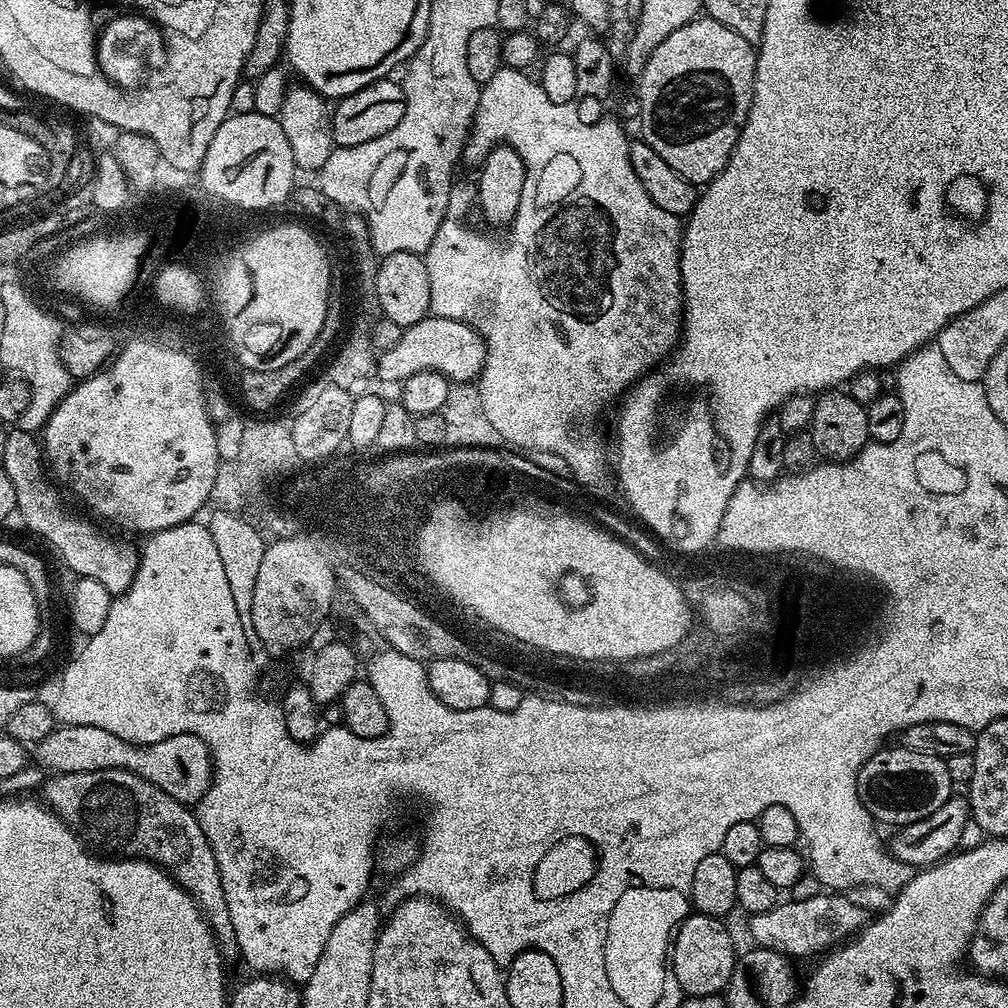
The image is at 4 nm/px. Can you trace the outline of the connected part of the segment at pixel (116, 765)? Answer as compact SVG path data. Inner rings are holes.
M61 725L33 747L32 758L35 765L52 774L126 769L189 806L199 803L212 784L212 756L196 735L172 735L152 744L132 744L102 727Z

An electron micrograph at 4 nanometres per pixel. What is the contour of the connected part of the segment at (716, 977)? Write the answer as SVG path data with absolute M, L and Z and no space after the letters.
M689 914L680 921L680 927L676 929L670 941L670 976L671 979L672 976L676 979L676 984L684 991L685 997L715 996L723 993L725 986L730 982L730 974L736 965L738 950L732 946L732 938L724 923L723 919L715 916L699 914Z

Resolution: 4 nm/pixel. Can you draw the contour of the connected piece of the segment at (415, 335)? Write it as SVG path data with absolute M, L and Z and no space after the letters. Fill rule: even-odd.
M429 314L414 326L403 329L400 337L381 352L374 364L375 375L379 378L403 382L420 371L434 371L459 385L479 377L484 368L488 345L484 337L468 324Z

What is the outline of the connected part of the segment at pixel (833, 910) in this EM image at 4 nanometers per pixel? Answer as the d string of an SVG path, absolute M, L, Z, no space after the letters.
M824 895L828 896L808 896L805 900L788 900L785 904L777 902L770 910L755 913L748 924L751 943L789 958L815 957L845 943L864 927L866 915L854 901L844 897L847 895Z

